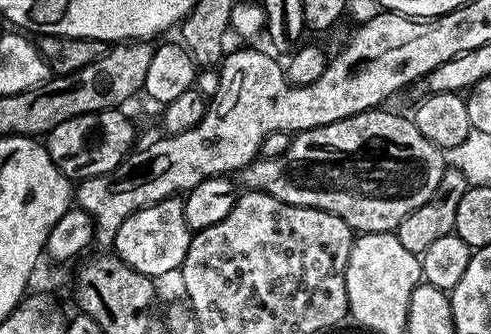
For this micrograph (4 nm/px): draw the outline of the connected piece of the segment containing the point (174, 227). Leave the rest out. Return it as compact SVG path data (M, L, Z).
M176 195L168 196L163 202L155 202L126 218L123 226L119 226L111 248L120 260L127 262L127 266L139 270L139 274L160 278L180 269L190 239L191 229L187 226L185 217L185 201Z

